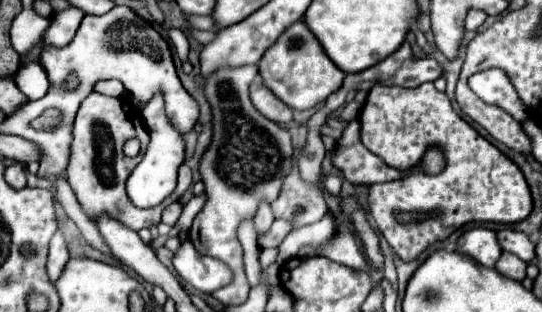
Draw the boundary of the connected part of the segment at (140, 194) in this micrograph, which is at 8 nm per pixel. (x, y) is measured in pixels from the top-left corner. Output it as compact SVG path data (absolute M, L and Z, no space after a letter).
M155 94L147 102L147 106L143 108L143 118L147 122L147 132L151 136L151 142L149 142L147 154L143 156L143 160L137 164L137 168L127 180L127 194L135 206L153 208L175 190L177 168L185 160L185 144L183 144L183 136L177 134L177 130L173 130L173 126L169 126L169 120L165 118L161 94Z

